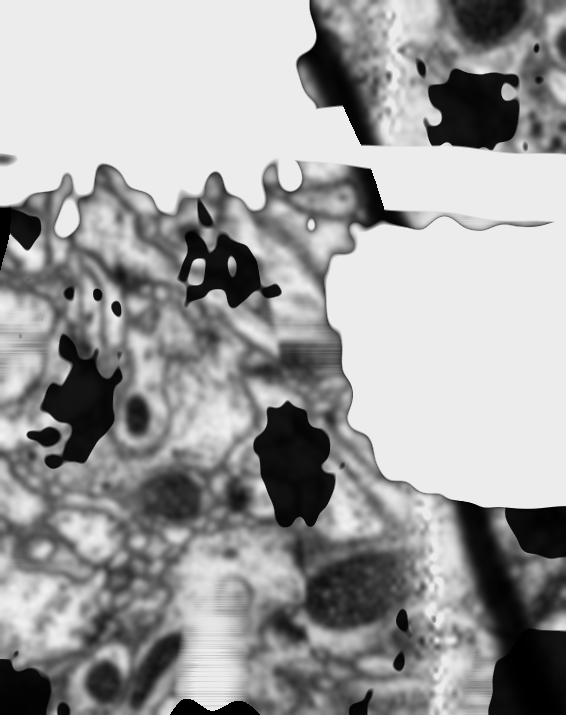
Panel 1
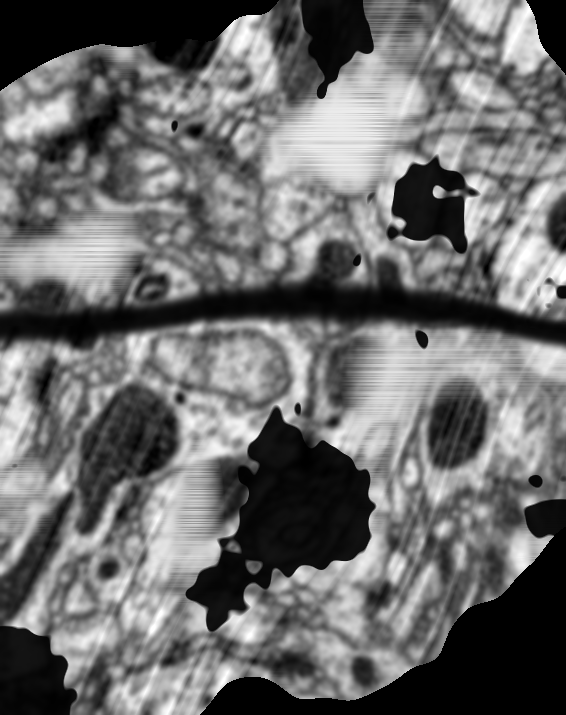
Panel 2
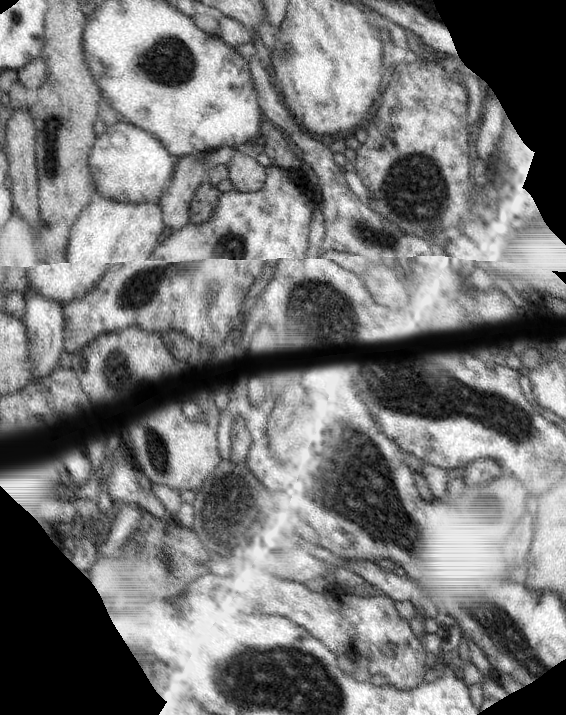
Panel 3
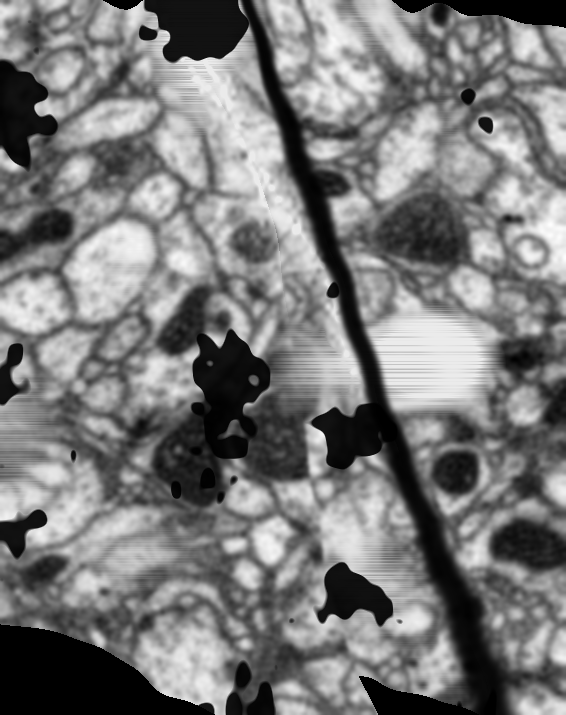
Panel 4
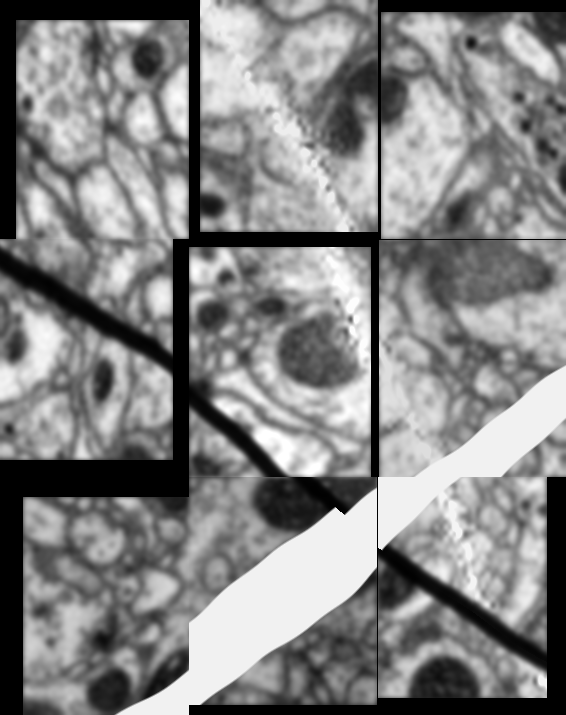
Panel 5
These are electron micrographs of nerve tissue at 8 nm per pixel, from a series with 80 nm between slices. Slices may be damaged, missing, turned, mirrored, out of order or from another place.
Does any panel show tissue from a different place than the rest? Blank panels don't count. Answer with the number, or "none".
none

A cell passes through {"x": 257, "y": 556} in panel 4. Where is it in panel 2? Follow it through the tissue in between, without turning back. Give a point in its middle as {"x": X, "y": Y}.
{"x": 374, "y": 491}

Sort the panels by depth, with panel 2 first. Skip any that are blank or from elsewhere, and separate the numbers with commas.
2, 3, 4, 1, 5

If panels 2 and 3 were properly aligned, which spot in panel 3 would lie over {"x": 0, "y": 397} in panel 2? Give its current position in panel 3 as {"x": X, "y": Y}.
{"x": 353, "y": 633}

